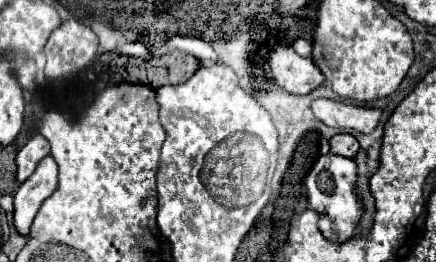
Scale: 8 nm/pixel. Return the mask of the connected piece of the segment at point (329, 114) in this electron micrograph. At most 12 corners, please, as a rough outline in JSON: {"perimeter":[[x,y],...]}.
{"perimeter":[[317,99],[311,109],[325,125],[371,133],[381,107]]}

